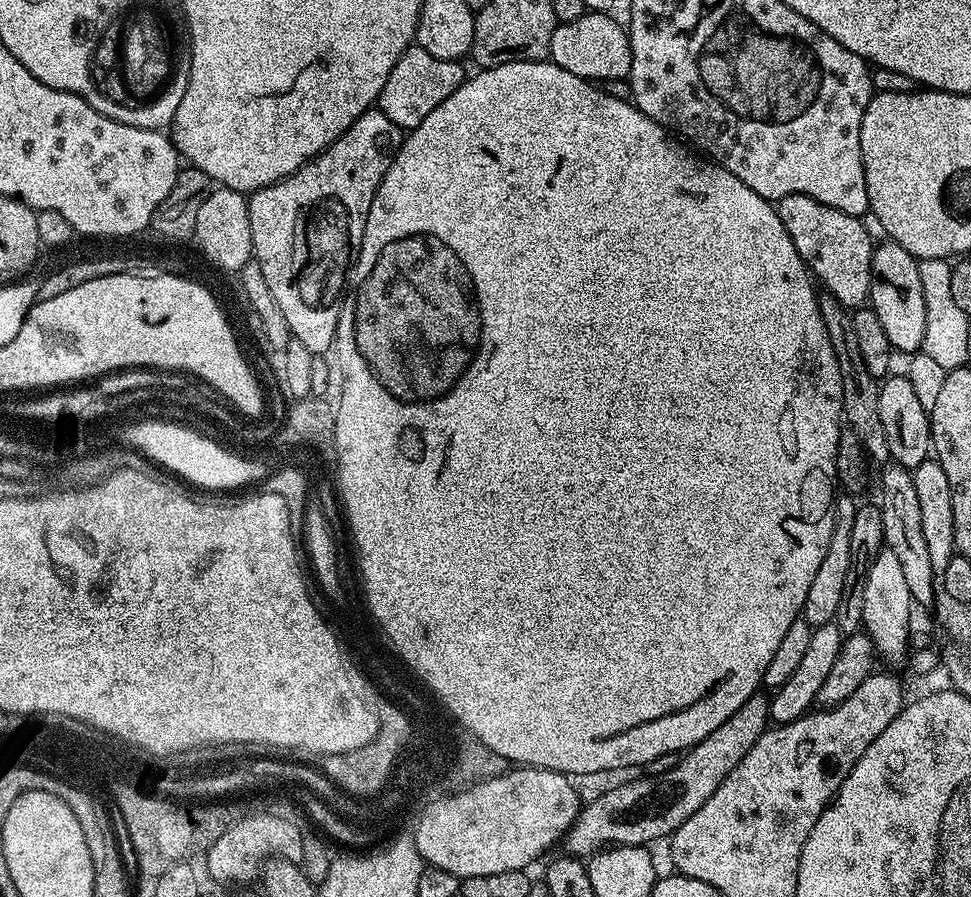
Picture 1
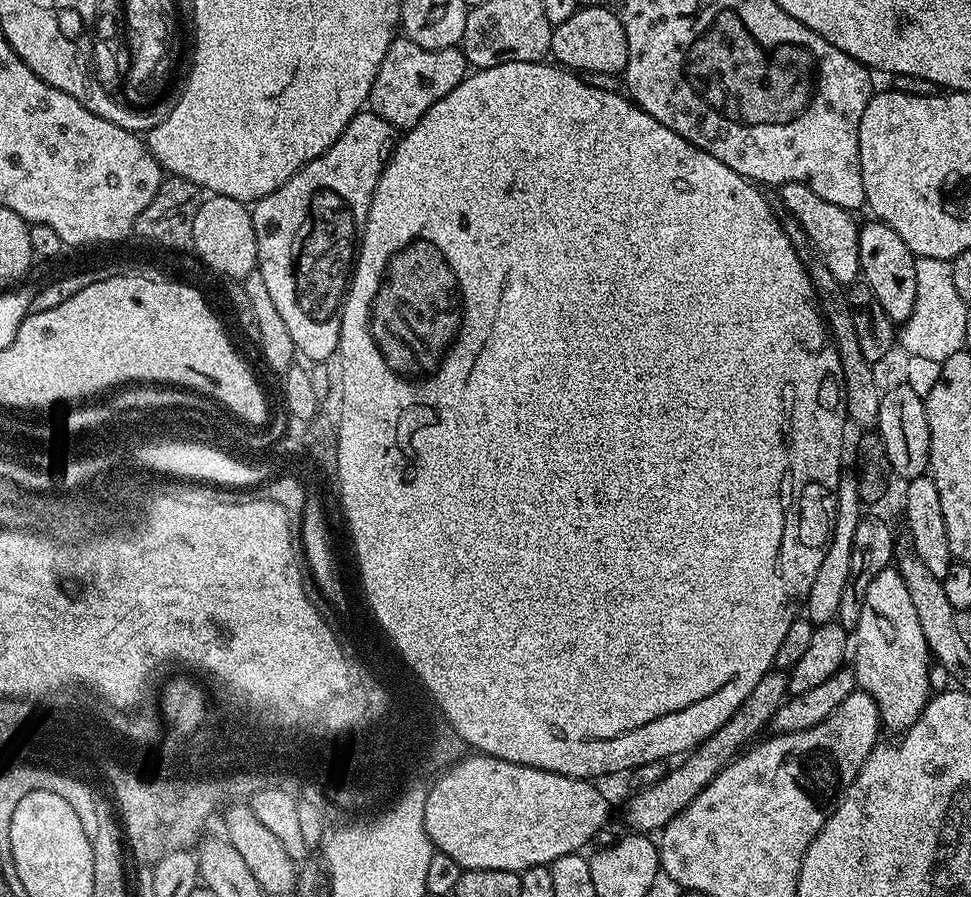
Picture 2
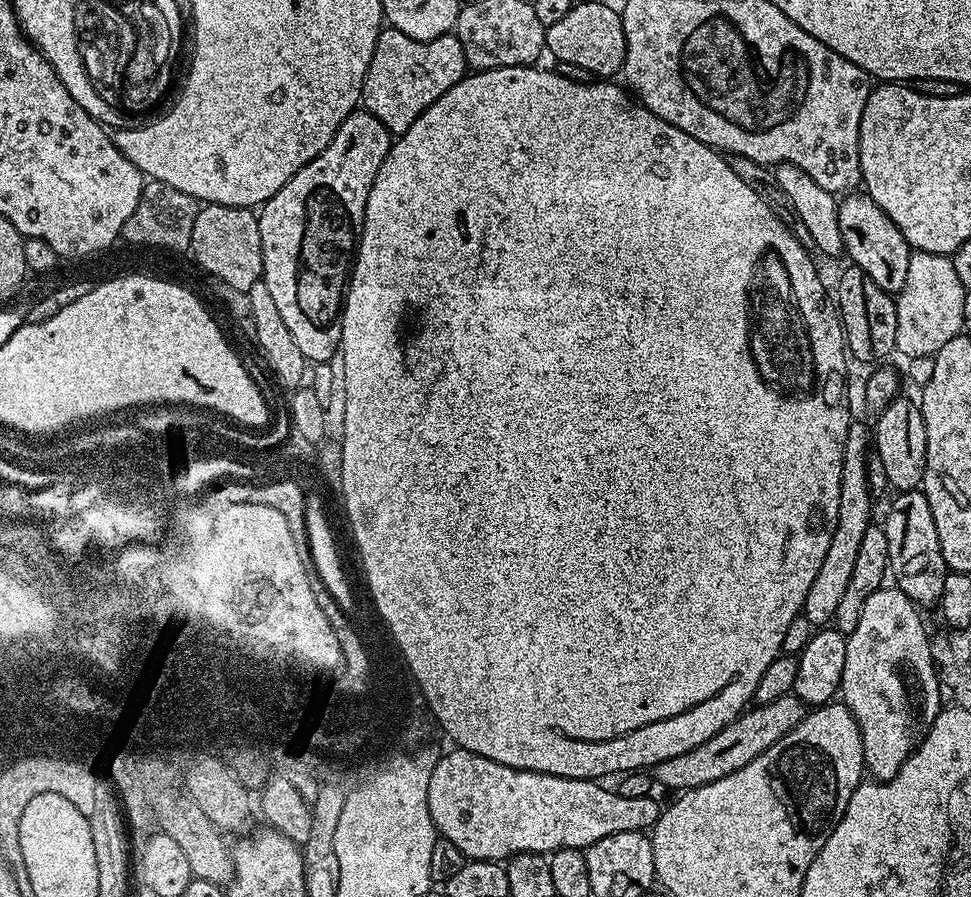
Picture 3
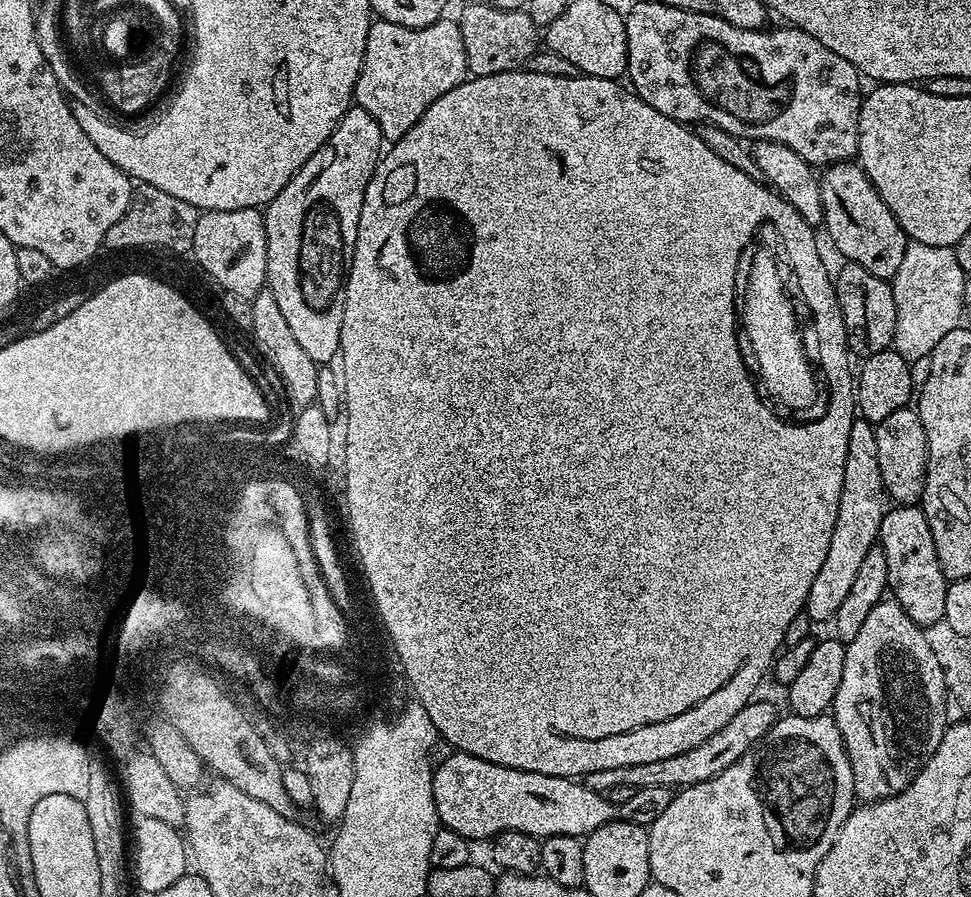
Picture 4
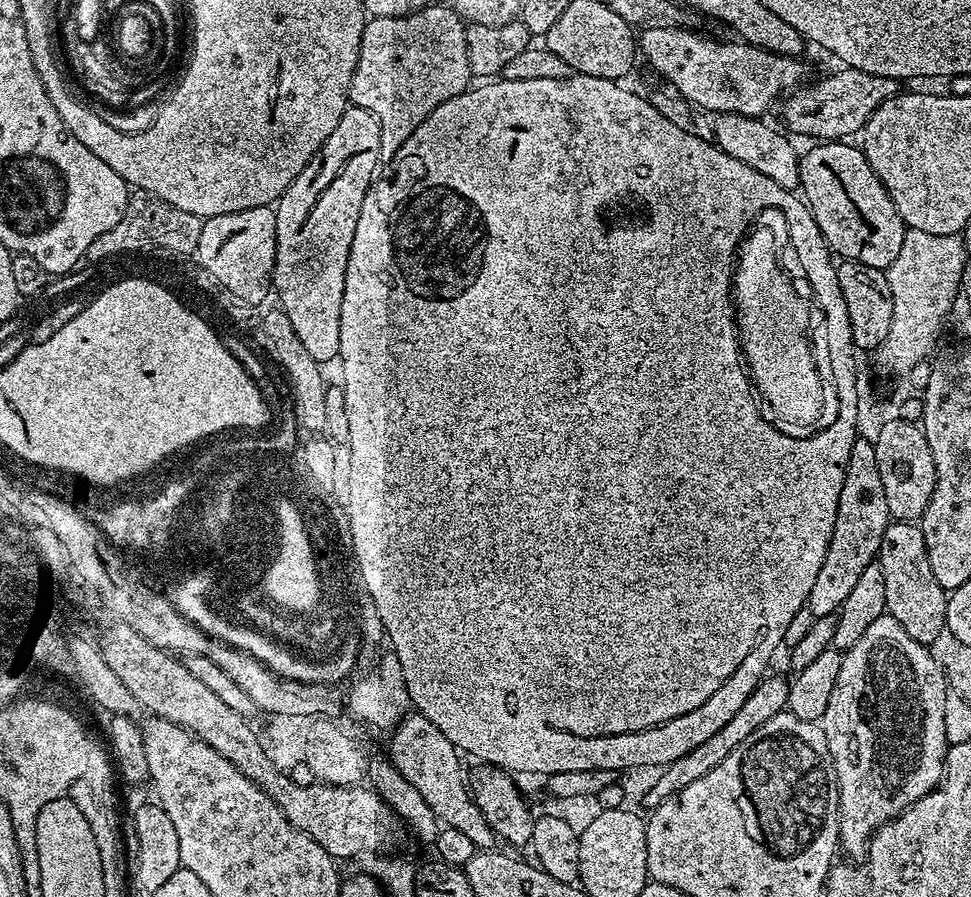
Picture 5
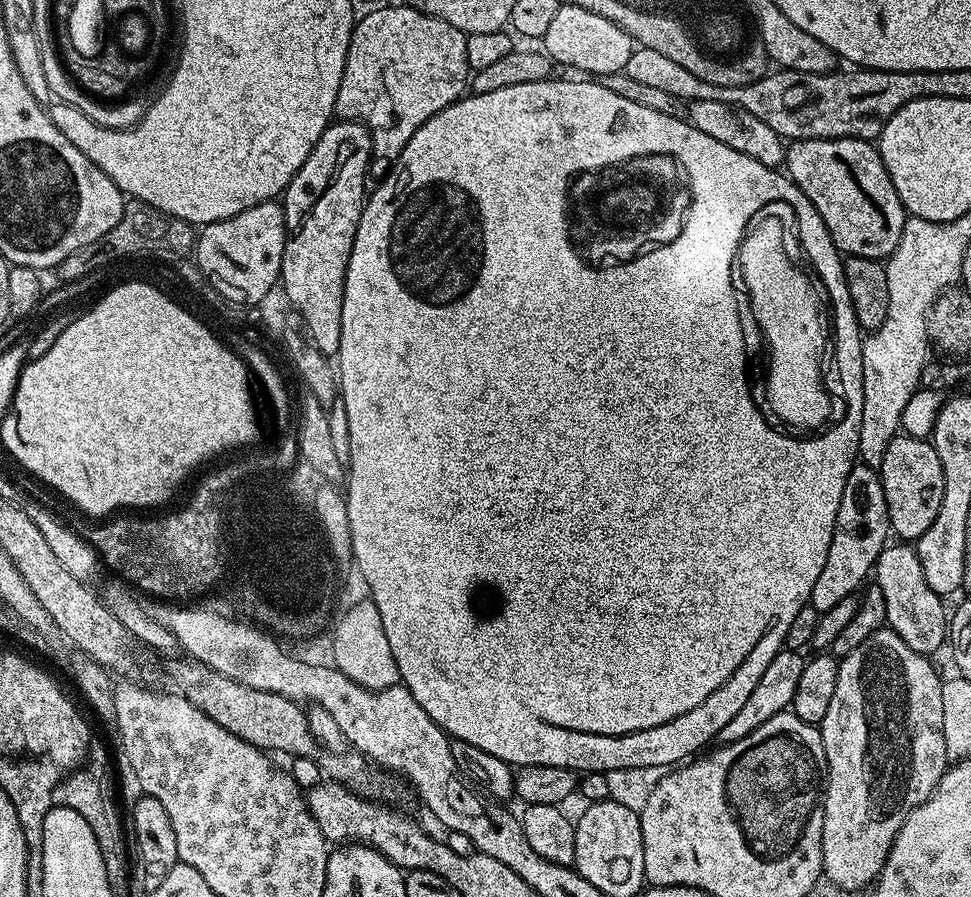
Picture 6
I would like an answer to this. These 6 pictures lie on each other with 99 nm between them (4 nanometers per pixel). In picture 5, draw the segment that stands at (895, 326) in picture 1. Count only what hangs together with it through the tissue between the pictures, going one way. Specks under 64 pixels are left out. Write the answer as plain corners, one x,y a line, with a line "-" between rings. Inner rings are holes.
816,142
813,148
800,158
800,186
802,199
814,214
814,222
818,222
818,230
826,238
829,248
840,260
863,262
866,266
874,266
887,270
890,262
898,258
898,250
902,250
902,238
906,227
904,219
894,210
894,202
890,202
890,194
886,194
886,186
874,174
868,159
864,157
863,147
852,145
852,142

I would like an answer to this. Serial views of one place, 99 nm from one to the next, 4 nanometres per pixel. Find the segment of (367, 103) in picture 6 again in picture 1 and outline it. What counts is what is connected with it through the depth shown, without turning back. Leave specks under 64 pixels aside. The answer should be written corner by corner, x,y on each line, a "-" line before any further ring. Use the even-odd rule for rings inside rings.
418,46
408,48
394,62
394,70
390,70
390,78
386,78
386,86
382,86
382,94
378,101
378,111
386,114
390,122
394,122
401,130
411,130
438,106
438,102
446,102
458,86
466,79
465,65
459,60
434,58
434,54
426,54

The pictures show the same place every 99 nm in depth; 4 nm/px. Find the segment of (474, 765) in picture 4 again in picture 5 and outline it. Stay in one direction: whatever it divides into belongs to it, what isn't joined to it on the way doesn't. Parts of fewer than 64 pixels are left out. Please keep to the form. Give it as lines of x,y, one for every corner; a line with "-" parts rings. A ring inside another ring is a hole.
765,675
760,685
750,694
750,698
746,698
746,702
742,702
738,714
734,714
734,718
730,718
730,722
726,726
722,726
722,730
718,730
718,734
706,738
706,742
702,742
702,746
694,746
694,750
690,750
690,754
682,754
682,758
678,758
661,771
664,773
649,786
648,793
644,796
645,809
657,808
659,804
666,802
666,798
678,794
678,790
686,790
686,786
690,786
690,782
698,782
698,778
702,778
702,774
710,774
710,770
714,770
714,766
718,766
718,762
722,762
722,758
726,758
726,754
730,754
730,750
734,750
742,742
746,742
746,738
750,738
750,734
754,734
754,730
758,730
758,726
766,726
766,722
770,722
770,718
774,718
779,712
787,709
789,681
772,675

